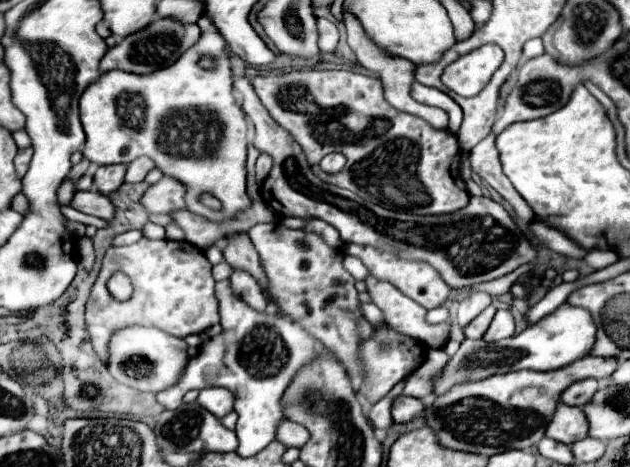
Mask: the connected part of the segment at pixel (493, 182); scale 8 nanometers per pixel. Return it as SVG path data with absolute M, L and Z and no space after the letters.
M489 134L477 146L473 146L473 150L469 152L469 162L471 162L471 168L513 206L515 214L523 222L533 222L535 214L531 206L517 194L517 190L511 186L509 178L501 170L499 150L495 146L495 134Z

